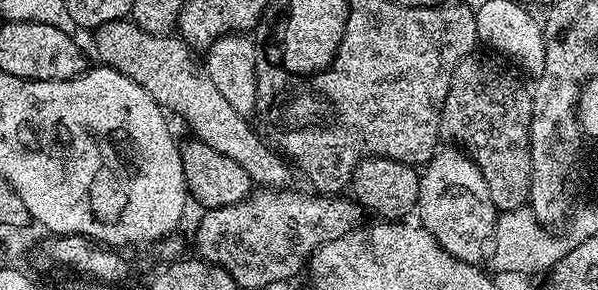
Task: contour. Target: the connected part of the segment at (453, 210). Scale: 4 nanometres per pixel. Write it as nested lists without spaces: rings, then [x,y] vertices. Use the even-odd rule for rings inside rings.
[[[439,148],[421,170],[416,217],[448,255],[478,265],[481,257],[487,256],[494,236],[496,210],[480,167],[461,148],[450,148],[454,149]]]

